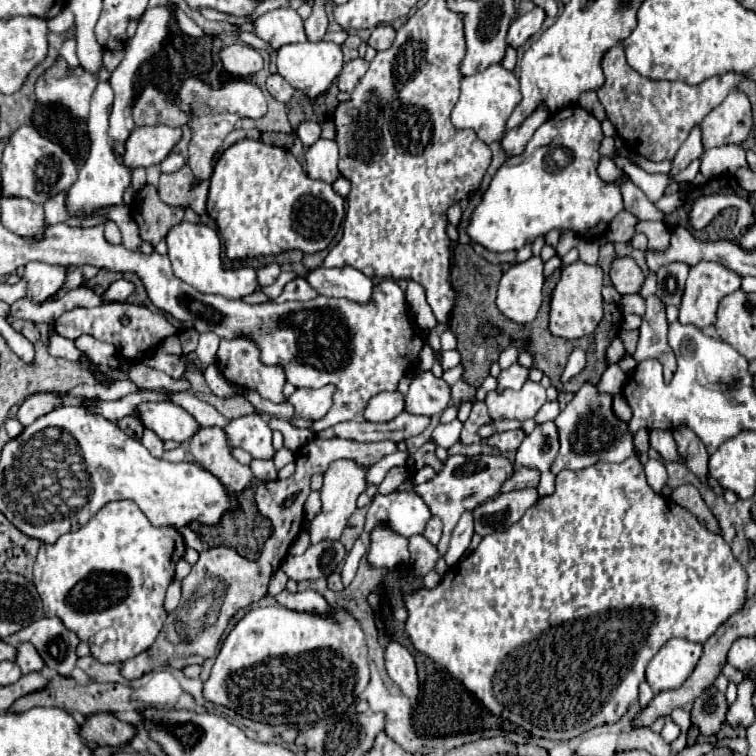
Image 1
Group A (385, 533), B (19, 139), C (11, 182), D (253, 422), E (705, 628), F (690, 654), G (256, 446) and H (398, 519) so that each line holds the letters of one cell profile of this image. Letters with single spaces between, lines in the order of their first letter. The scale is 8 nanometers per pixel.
A
B C
D G
E
F
H

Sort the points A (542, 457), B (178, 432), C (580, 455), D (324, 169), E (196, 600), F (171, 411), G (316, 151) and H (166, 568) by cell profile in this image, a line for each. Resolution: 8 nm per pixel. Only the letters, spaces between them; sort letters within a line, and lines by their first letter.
A
B F
C
D G
E
H

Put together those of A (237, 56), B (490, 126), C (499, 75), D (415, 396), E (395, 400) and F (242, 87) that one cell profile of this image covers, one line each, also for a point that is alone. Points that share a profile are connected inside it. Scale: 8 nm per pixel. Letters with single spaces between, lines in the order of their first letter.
A
B C
D
E
F

